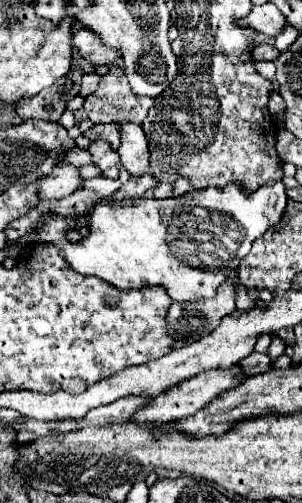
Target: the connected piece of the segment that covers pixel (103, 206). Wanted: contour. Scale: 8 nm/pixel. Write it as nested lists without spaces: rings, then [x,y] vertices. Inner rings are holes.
[[[281,180],[269,182],[255,190],[253,194],[243,194],[239,186],[231,184],[223,190],[207,188],[197,192],[187,192],[181,198],[135,198],[135,200],[99,200],[97,206],[85,212],[85,218],[91,226],[91,234],[79,244],[67,242],[67,230],[75,230],[79,218],[65,218],[59,214],[45,214],[43,222],[37,228],[41,242],[51,242],[59,246],[71,264],[73,270],[85,276],[101,278],[119,290],[143,288],[143,286],[163,286],[171,300],[175,302],[195,302],[213,298],[217,288],[227,282],[239,268],[239,260],[251,250],[255,238],[263,236],[269,226],[277,224],[285,210],[285,186]]]

